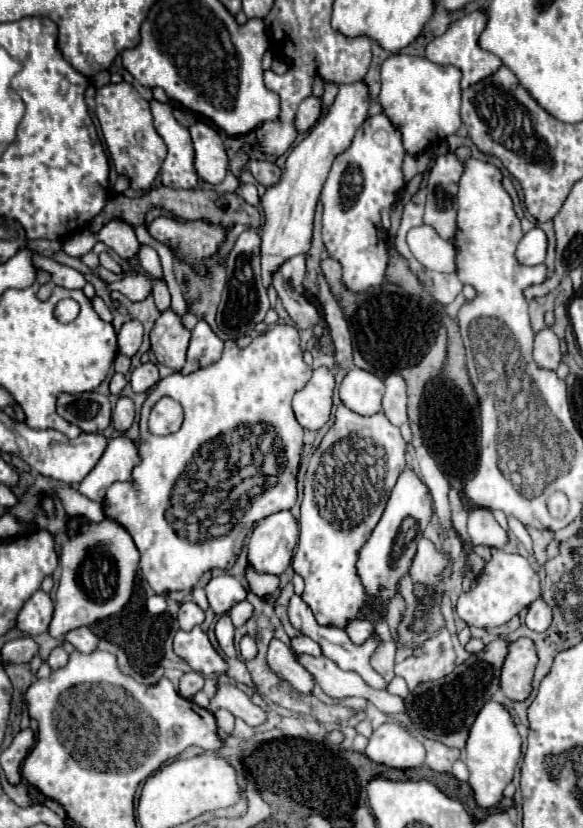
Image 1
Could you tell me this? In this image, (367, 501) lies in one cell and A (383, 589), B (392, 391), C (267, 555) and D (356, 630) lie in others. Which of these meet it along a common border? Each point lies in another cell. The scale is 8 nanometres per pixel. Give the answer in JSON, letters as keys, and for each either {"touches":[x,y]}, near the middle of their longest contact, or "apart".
{"A":{"touches":[369,537]},"B":{"touches":[394,425]},"C":{"touches":[297,543]},"D":{"touches":[349,618]}}

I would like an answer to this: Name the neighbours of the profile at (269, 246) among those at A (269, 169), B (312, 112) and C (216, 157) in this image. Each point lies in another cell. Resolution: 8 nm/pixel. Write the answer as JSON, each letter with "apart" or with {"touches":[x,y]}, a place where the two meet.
{"A":{"touches":[279,180]},"B":{"touches":[316,122]},"C":"apart"}

